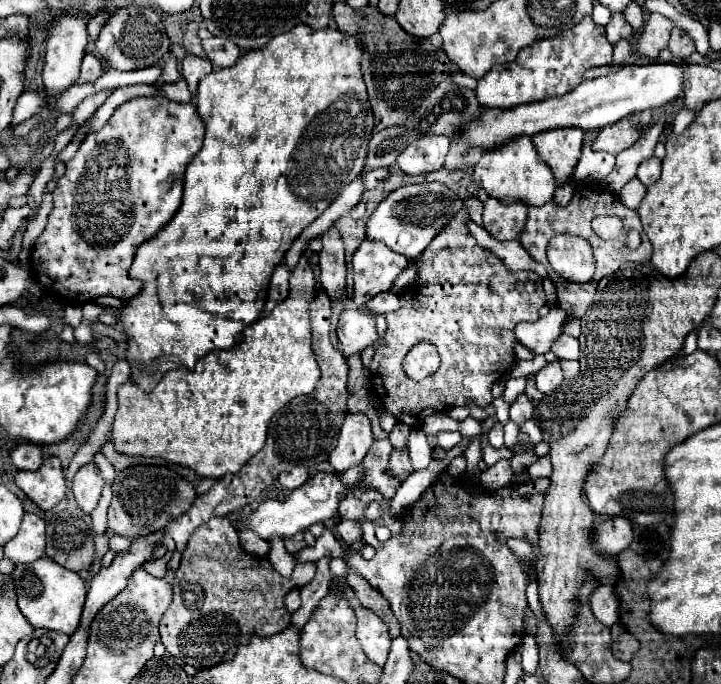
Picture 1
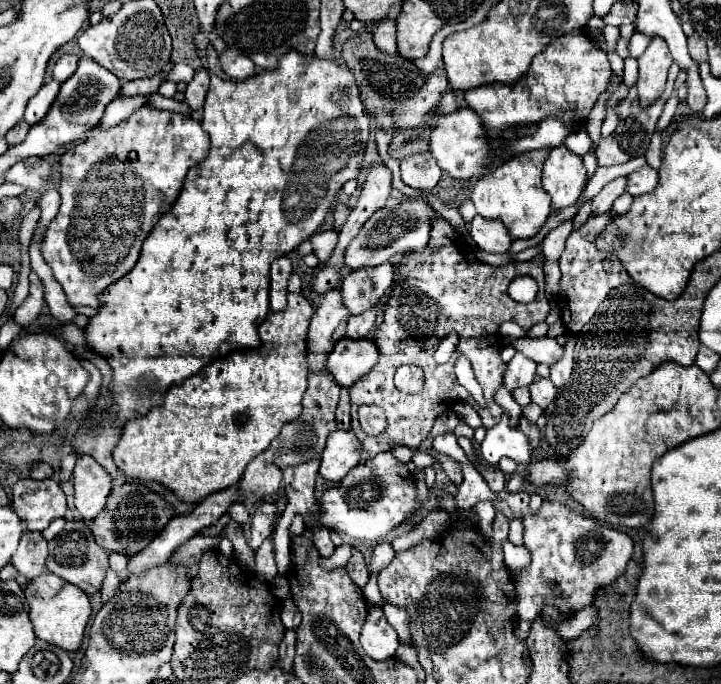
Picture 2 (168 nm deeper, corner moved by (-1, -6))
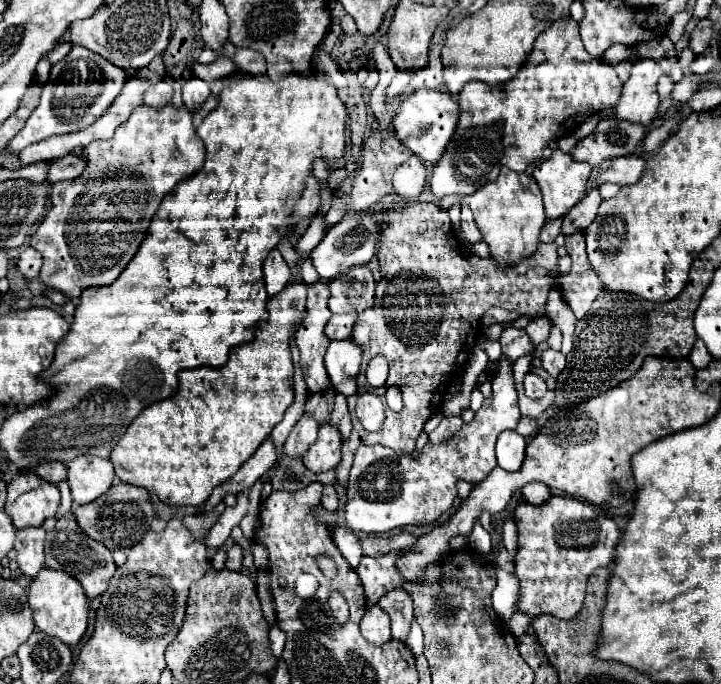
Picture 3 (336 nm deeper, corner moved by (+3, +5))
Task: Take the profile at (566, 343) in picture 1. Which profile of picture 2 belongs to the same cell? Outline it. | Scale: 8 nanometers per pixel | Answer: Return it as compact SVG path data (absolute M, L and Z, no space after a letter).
M522 337L516 339L516 343L512 345L524 355L530 355L530 359L534 359L536 363L546 363L546 365L556 363L564 355L564 347L552 337L540 337L540 339Z

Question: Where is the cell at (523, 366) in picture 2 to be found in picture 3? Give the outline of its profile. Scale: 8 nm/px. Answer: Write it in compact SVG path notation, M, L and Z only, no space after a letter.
M502 358L498 374L492 378L492 396L484 400L474 420L470 424L462 424L462 428L446 442L442 444L428 442L418 456L398 454L386 446L360 446L356 450L354 464L350 470L350 480L348 480L348 502L344 510L348 528L352 528L354 532L364 532L364 534L384 534L402 526L436 524L440 516L452 508L458 496L458 486L456 486L458 480L480 484L496 468L496 454L494 454L496 438L504 430L514 430L518 420L520 420L520 410L518 410L518 394L516 394L514 378L512 378L512 364L506 358Z

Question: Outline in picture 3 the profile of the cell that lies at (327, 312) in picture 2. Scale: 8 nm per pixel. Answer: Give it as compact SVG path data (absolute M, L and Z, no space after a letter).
M316 282L316 284L310 284L308 286L308 302L306 302L306 308L308 308L308 314L306 314L306 320L302 322L302 326L298 328L296 332L296 344L300 348L300 364L302 364L302 370L304 370L304 380L306 380L306 388L308 392L316 394L316 392L324 392L332 388L330 380L328 380L328 374L326 374L326 368L324 368L324 354L326 354L326 348L328 348L328 340L324 336L324 326L328 324L332 312L328 310L328 298L330 298L330 292L328 292L328 284L322 284L322 282Z

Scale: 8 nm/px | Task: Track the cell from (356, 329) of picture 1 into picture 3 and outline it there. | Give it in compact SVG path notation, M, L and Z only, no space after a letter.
M332 340L324 358L330 382L336 392L344 396L358 394L358 372L360 372L362 350L352 340Z

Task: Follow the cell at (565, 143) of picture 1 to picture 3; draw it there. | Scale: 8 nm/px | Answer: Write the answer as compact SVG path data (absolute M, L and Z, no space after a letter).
M554 150L552 158L534 168L532 176L542 190L548 220L564 218L566 212L586 196L590 172L590 164L580 164L562 150Z

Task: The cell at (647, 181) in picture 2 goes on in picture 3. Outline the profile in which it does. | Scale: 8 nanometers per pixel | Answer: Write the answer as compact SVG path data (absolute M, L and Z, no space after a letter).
M640 156L614 158L610 168L606 168L604 172L600 172L596 176L592 186L598 188L604 182L612 182L612 184L620 184L620 186L634 184L634 182L638 182L638 176L642 174L642 168L644 168L644 158L640 158Z

